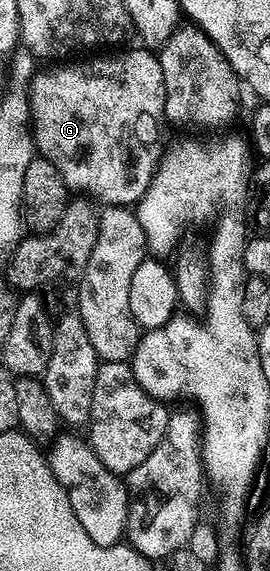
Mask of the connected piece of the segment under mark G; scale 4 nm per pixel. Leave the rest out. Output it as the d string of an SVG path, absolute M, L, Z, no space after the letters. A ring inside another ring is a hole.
M150 47L131 48L128 52L119 52L116 56L111 54L99 54L96 60L83 60L80 64L67 64L71 62L59 62L54 66L47 66L44 70L36 71L31 77L31 85L27 90L27 101L31 104L31 139L35 142L36 153L40 157L48 159L57 166L61 172L64 182L72 193L84 192L84 197L92 201L104 200L102 203L107 206L135 206L138 205L140 197L145 194L152 177L155 176L155 169L159 166L161 153L165 144L159 141L159 123L164 123L165 117L165 78L161 74L161 62L158 55Z

